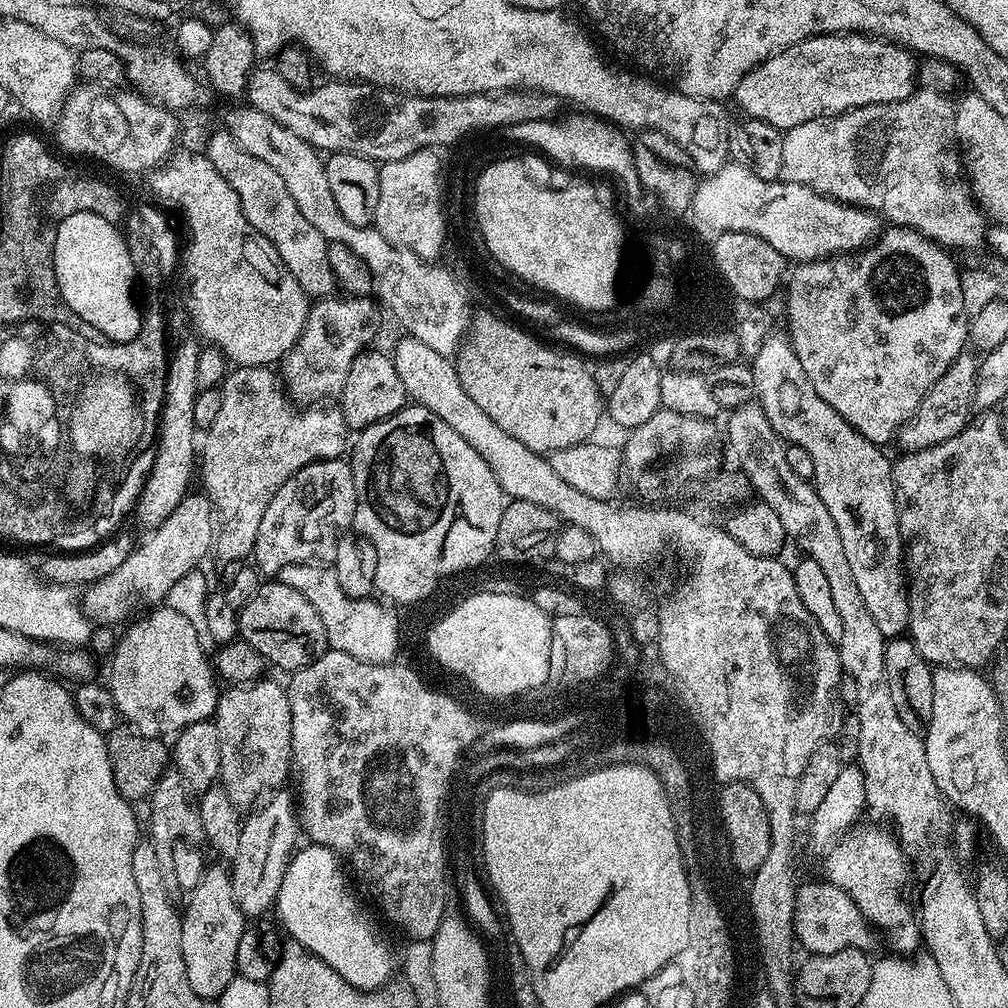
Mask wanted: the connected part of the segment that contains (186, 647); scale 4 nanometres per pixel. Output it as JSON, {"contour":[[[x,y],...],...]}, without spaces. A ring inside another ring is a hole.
{"contour":[[[167,606],[157,607],[133,619],[128,626],[128,633],[121,640],[119,637],[115,641],[111,653],[112,669],[108,672],[108,680],[106,679],[106,687],[111,690],[121,717],[140,735],[157,738],[171,737],[194,722],[212,720],[216,714],[218,688],[212,685],[214,668],[209,653],[198,644],[194,626],[182,614]]]}

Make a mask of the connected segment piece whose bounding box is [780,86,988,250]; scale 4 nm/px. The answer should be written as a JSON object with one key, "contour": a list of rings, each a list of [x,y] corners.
{"contour":[[[919,87],[915,89],[906,99],[895,100],[894,102],[868,104],[865,108],[853,109],[851,113],[833,119],[832,128],[828,128],[827,123],[819,120],[811,120],[802,126],[794,126],[783,133],[782,142],[782,170],[781,177],[789,184],[802,184],[806,188],[813,188],[815,192],[820,192],[824,196],[831,196],[841,203],[851,204],[853,207],[867,208],[869,211],[879,212],[885,219],[894,220],[894,224],[899,227],[908,227],[919,232],[928,239],[937,242],[941,247],[953,250],[968,250],[981,246],[987,239],[988,222],[984,212],[978,206],[971,193],[968,180],[964,175],[964,166],[960,155],[956,135],[956,106],[945,93],[936,92],[931,88]]]}

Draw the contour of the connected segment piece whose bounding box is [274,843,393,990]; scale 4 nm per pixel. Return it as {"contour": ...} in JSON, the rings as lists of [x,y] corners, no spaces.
{"contour":[[[309,843],[307,847],[301,847],[289,860],[288,869],[282,878],[282,886],[275,897],[274,912],[280,915],[281,922],[295,935],[295,943],[305,952],[318,957],[322,963],[329,964],[346,983],[353,984],[361,990],[379,990],[385,987],[393,979],[392,952],[388,949],[379,926],[364,913],[363,906],[352,893],[352,888],[344,877],[345,869],[340,857],[329,848],[323,848],[321,844]]]}

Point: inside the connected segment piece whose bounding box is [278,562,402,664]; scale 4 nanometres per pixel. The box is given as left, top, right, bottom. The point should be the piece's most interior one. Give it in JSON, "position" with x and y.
{"position":[362,628]}

